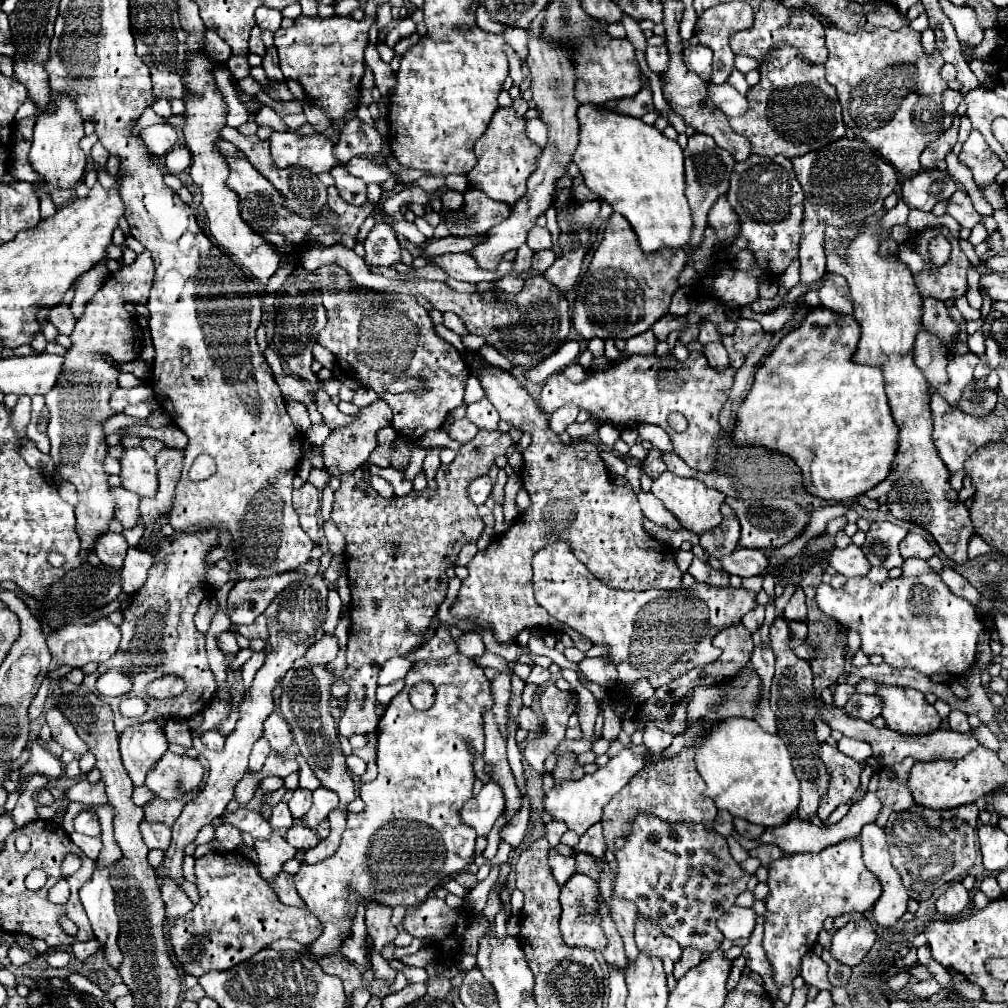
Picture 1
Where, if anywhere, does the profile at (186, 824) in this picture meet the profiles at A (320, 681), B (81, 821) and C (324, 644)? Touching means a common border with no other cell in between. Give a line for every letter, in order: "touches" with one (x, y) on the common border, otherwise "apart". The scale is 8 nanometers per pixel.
A: touches (291, 665)
B: apart
C: touches (313, 644)

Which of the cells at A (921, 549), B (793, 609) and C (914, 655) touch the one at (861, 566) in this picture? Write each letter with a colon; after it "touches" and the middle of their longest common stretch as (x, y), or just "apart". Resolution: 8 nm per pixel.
A: apart
B: apart
C: touches (856, 577)

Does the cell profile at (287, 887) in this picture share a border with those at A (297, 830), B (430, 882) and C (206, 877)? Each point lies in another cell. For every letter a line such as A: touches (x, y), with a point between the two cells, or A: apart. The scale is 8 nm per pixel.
A: apart
B: touches (298, 892)
C: touches (280, 900)

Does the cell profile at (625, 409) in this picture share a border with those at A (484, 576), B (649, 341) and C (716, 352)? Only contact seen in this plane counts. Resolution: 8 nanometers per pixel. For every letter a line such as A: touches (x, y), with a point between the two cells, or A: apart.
A: touches (539, 407)
B: touches (641, 354)
C: touches (712, 366)

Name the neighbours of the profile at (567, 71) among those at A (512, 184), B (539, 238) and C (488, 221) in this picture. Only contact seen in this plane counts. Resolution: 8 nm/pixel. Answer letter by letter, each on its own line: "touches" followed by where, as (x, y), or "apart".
A: touches (528, 179)
B: touches (528, 233)
C: touches (502, 221)

